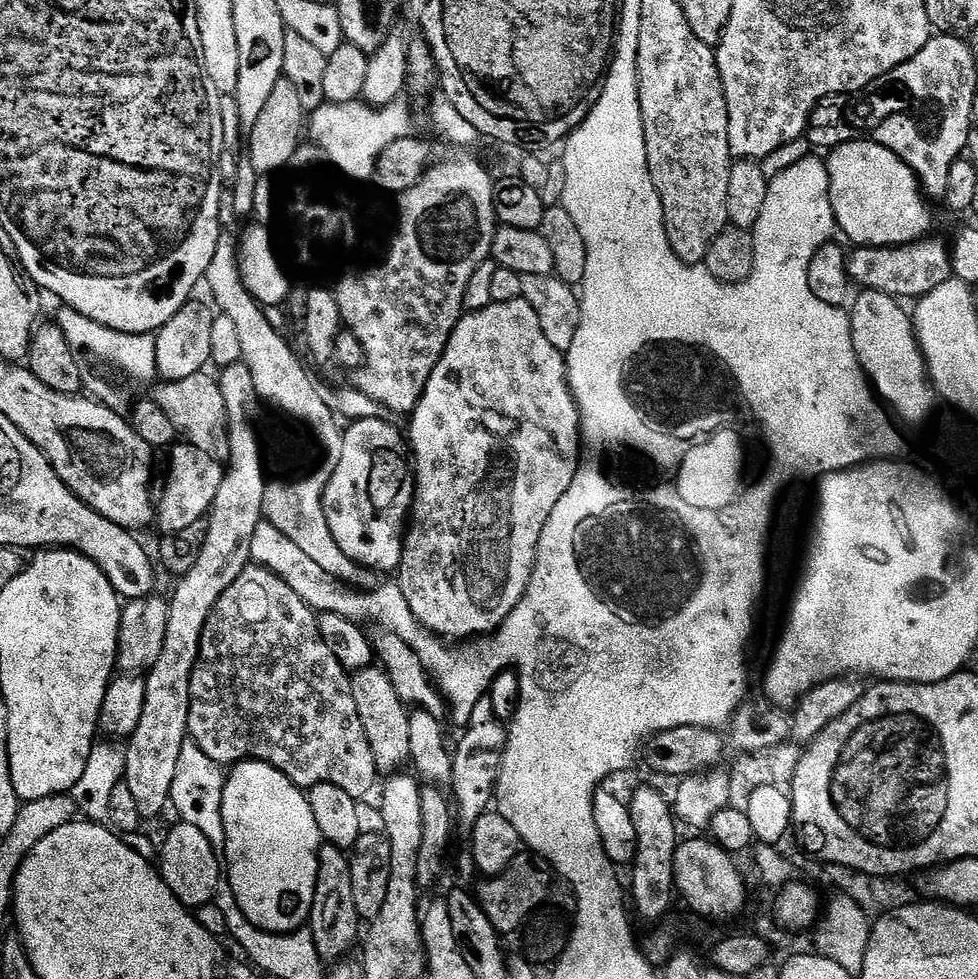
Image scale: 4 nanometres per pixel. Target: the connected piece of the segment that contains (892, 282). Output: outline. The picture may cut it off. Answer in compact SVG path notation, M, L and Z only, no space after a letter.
M917 242L899 248L853 247L847 253L848 279L857 289L865 292L881 292L895 296L901 302L915 302L920 297L938 290L942 282L953 279L952 258L947 247L940 244Z

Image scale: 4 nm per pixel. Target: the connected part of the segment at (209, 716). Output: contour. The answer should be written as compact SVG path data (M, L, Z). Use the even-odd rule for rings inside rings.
M255 566L245 568L241 576L218 598L206 622L200 653L190 682L187 735L210 759L221 766L235 766L244 760L257 760L274 766L282 774L286 774L290 782L294 782L302 789L307 790L319 784L342 786L342 790L346 790L346 794L350 794L357 802L363 801L363 796L375 786L378 779L374 754L370 754L370 742L366 742L366 730L362 730L362 718L358 718L358 708L354 706L352 681L349 673L345 671L340 661L334 658L330 646L322 638L317 613L313 612L309 604L304 604L302 598L298 598L298 594L290 590L290 586L286 586L274 573L266 571L265 568Z

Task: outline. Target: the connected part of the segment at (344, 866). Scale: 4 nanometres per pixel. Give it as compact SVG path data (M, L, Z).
M321 843L320 857L318 858L318 878L314 886L314 902L310 917L310 931L313 936L314 946L324 962L340 962L349 955L352 947L357 947L358 937L362 932L362 921L354 910L354 886L350 882L350 856L343 848L335 848L333 844Z

